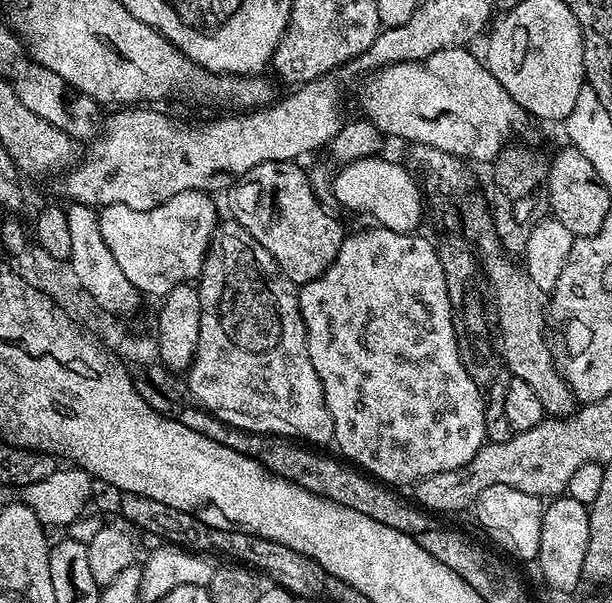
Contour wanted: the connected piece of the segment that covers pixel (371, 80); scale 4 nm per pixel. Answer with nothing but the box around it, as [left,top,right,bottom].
[360,47,522,164]

